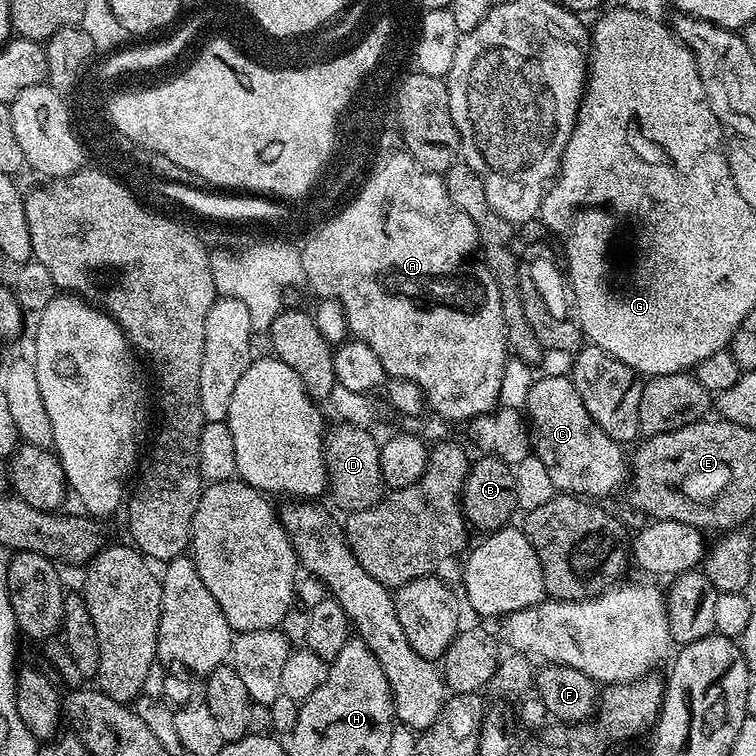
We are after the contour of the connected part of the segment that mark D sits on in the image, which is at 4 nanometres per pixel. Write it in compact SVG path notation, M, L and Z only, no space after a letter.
M340 422L337 428L329 427L324 437L324 462L328 466L330 496L344 507L345 513L366 510L379 504L386 495L382 478L380 444L368 433L367 427L351 422Z

